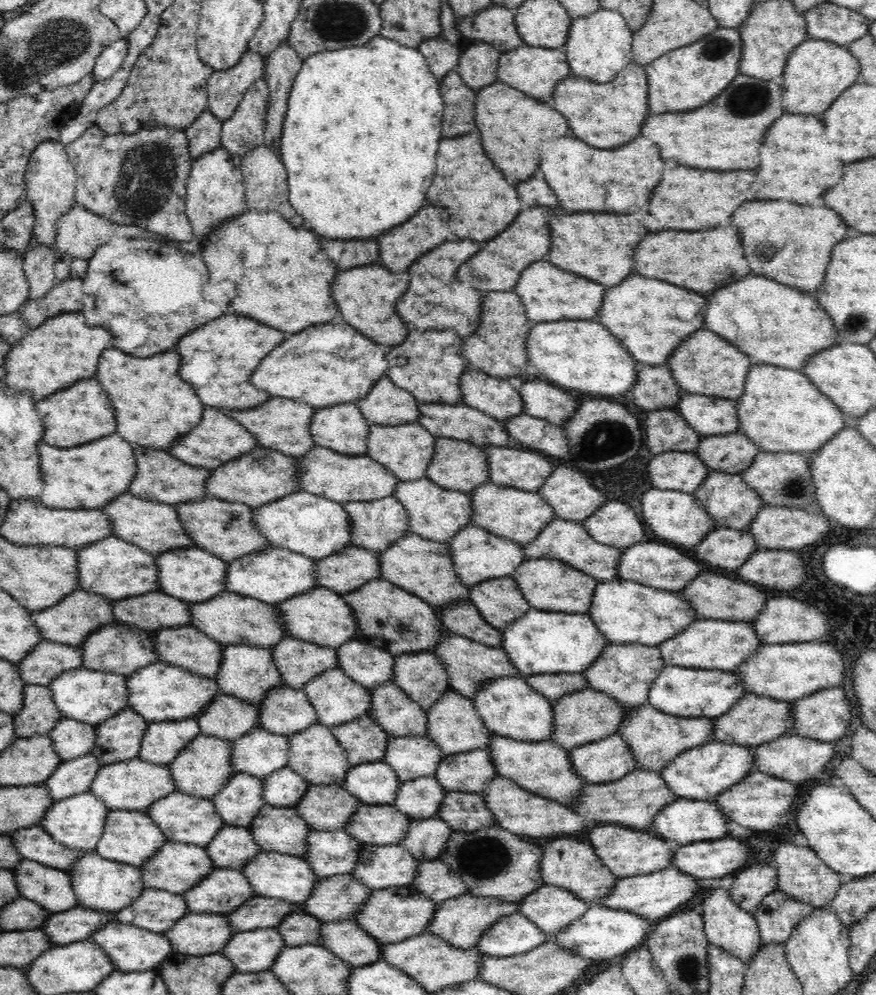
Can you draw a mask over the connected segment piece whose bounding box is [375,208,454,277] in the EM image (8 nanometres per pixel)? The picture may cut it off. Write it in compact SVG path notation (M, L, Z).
M422 208L416 216L406 220L404 224L396 228L387 229L375 240L379 248L379 259L382 266L392 273L408 276L409 266L431 248L441 242L453 240L453 230L450 230L450 222L446 216L446 208Z

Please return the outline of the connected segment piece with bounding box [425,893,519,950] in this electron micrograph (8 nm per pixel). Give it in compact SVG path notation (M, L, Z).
M470 893L461 894L437 903L433 917L427 924L425 932L439 936L454 948L466 950L477 946L480 935L496 919L507 917L507 914L510 913L519 913L517 902L504 902L495 898L480 898Z

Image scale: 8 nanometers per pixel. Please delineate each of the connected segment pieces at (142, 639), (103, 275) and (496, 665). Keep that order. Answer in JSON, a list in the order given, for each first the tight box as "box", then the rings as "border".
[{"box":[78,622,160,675],"border":[[[117,622],[96,628],[78,647],[82,653],[83,666],[94,671],[130,675],[138,668],[160,661],[155,654],[152,632]]]},{"box":[81,233,234,356],"border":[[[125,233],[112,235],[110,240],[106,244],[100,245],[88,259],[88,270],[86,275],[81,278],[82,290],[91,299],[91,307],[82,310],[86,322],[106,330],[122,326],[122,330],[118,330],[118,332],[110,330],[116,340],[111,346],[116,344],[116,348],[124,348],[126,352],[136,354],[136,356],[152,356],[152,354],[172,348],[186,332],[200,328],[202,324],[222,316],[228,302],[234,298],[232,282],[218,282],[216,292],[198,292],[198,290],[188,292],[186,290],[188,284],[204,286],[204,270],[202,270],[204,264],[200,260],[199,255],[191,258],[176,245],[164,243],[158,239],[144,239],[144,237],[130,239]]]},{"box":[432,634,524,699],"border":[[[452,634],[444,636],[442,642],[439,642],[432,652],[445,664],[447,679],[452,690],[468,699],[474,698],[476,692],[482,688],[481,684],[488,679],[497,679],[504,675],[524,678],[509,661],[509,656],[501,646],[490,647],[473,642],[464,636]]]}]

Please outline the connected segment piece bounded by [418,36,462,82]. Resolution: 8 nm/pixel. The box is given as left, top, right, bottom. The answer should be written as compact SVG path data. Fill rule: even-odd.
M437 36L422 40L418 49L426 57L432 75L442 82L447 72L457 69L462 47Z

